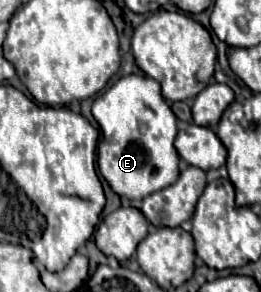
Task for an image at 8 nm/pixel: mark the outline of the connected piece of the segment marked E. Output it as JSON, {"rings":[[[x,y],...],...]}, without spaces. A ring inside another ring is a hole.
{"rings":[[[135,74],[119,78],[111,88],[97,96],[97,100],[93,102],[93,116],[99,122],[103,134],[97,164],[115,194],[129,200],[143,200],[147,194],[163,190],[171,186],[171,182],[175,182],[175,178],[179,176],[179,156],[173,146],[173,140],[177,136],[177,118],[171,112],[167,100],[161,96],[161,88],[153,78]]]}

